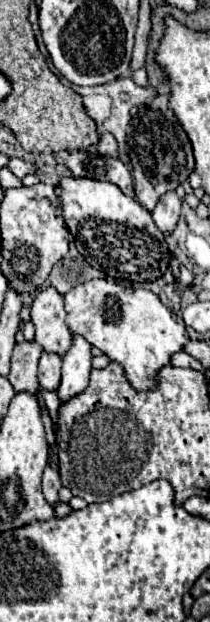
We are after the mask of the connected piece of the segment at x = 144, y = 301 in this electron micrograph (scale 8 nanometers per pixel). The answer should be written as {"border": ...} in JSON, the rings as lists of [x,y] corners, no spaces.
{"border":[[[91,279],[73,287],[65,293],[65,311],[67,327],[101,349],[111,361],[121,363],[131,385],[139,391],[153,389],[159,369],[189,341],[185,325],[175,321],[173,313],[153,291],[135,289],[109,279]]]}

